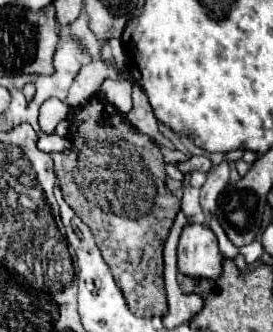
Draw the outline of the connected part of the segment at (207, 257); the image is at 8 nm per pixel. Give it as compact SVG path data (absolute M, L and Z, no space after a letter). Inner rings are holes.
M188 223L178 243L178 271L188 277L216 279L222 271L222 253L210 227Z

